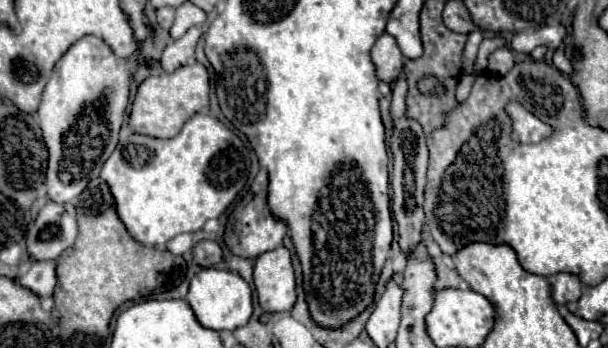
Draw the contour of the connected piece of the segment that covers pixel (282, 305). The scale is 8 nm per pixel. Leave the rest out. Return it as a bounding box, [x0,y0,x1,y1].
[253,246,297,312]

